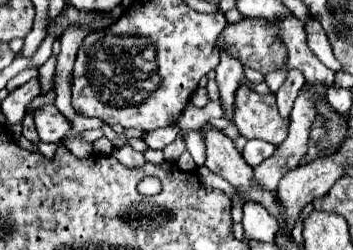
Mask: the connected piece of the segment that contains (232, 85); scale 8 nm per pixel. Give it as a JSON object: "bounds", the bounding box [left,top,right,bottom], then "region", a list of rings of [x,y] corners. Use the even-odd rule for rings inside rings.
{"bounds":[215,53,245,123],"region":[[[221,53],[221,61],[215,73],[217,73],[215,81],[219,85],[219,95],[221,95],[221,105],[223,105],[223,119],[233,123],[233,97],[245,77],[243,65],[229,53]]]}

